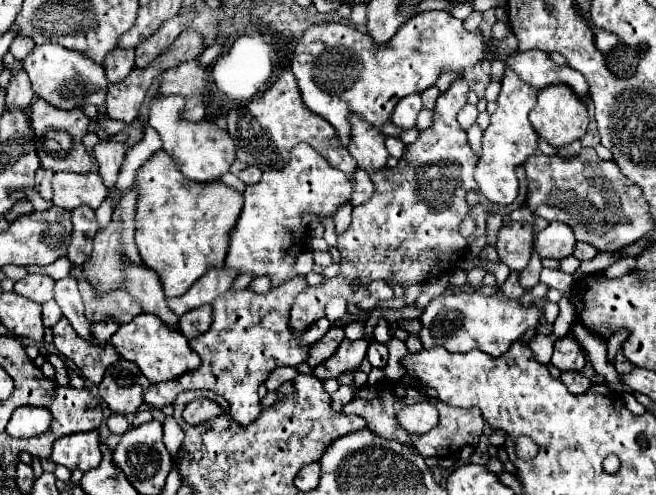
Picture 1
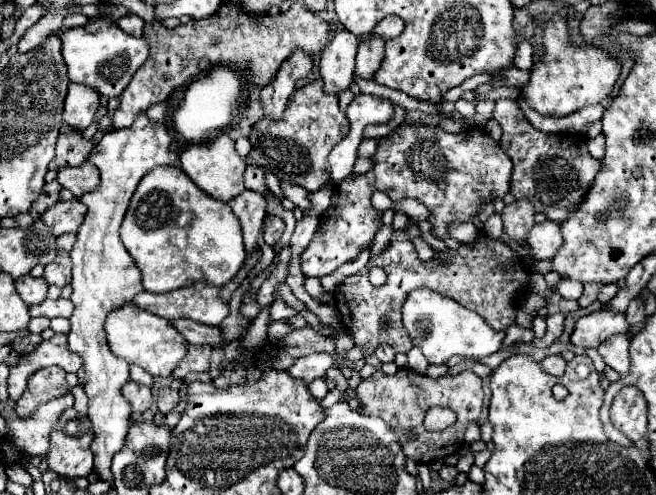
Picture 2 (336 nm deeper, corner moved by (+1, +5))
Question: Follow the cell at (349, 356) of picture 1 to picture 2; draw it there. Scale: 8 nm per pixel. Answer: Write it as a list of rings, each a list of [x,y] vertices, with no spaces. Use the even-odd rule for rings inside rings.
[[[321,352],[321,354],[311,354],[311,356],[303,356],[303,358],[297,358],[295,364],[289,368],[289,374],[295,376],[295,378],[301,378],[303,382],[313,382],[315,378],[323,378],[325,372],[333,366],[335,362],[335,354],[327,354],[327,352]]]

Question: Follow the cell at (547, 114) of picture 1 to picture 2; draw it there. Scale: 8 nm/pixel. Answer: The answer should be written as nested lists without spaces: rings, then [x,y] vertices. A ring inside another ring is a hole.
[[[567,10],[553,16],[553,20],[545,26],[543,36],[543,58],[531,70],[531,80],[523,88],[523,98],[527,104],[543,116],[567,116],[583,106],[599,104],[605,100],[615,80],[619,78],[621,66],[615,58],[609,56],[607,50],[595,46],[571,46],[567,40]]]

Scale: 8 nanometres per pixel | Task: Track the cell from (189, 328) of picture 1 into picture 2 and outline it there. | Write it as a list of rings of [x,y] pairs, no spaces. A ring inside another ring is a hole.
[[[197,282],[193,286],[187,286],[187,288],[181,288],[181,290],[175,290],[171,294],[151,294],[151,292],[141,292],[133,298],[133,304],[155,314],[155,316],[161,316],[161,318],[167,318],[167,320],[173,320],[173,318],[189,318],[189,320],[195,320],[195,322],[201,322],[201,324],[207,324],[207,326],[219,326],[223,322],[223,318],[227,318],[229,314],[229,304],[219,296],[219,286],[211,286],[211,284],[203,284],[203,282]]]

